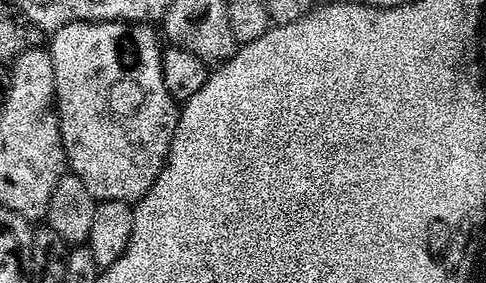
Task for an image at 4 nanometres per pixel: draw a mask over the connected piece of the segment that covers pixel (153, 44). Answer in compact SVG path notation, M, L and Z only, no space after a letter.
M70 24L54 33L55 40L49 45L53 70L55 71L55 86L61 93L61 103L58 105L59 125L63 131L63 149L67 151L67 162L70 171L88 187L89 194L104 204L130 204L138 205L145 199L149 190L157 182L157 178L167 167L167 155L171 153L171 144L175 140L175 131L179 129L181 115L180 105L169 94L165 86L163 73L164 49L159 48L159 40L154 36L152 29L147 26L128 26L125 24Z

